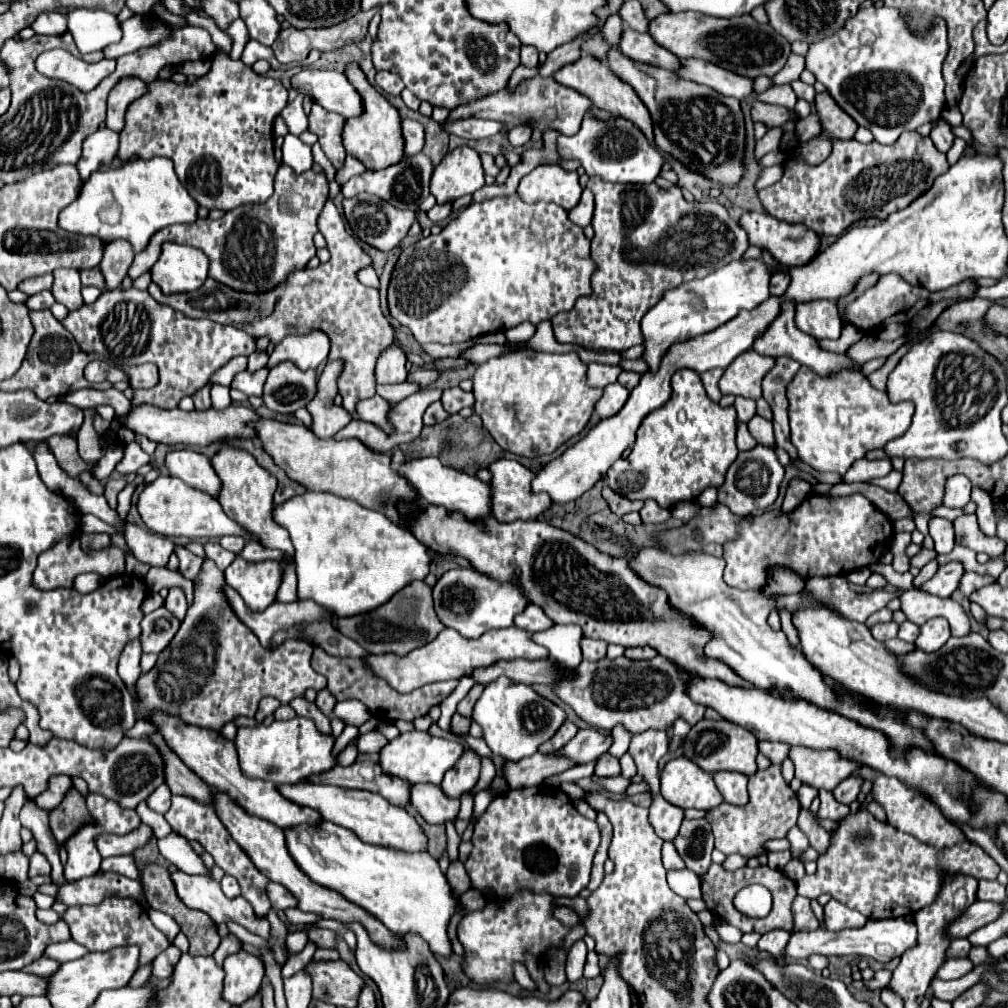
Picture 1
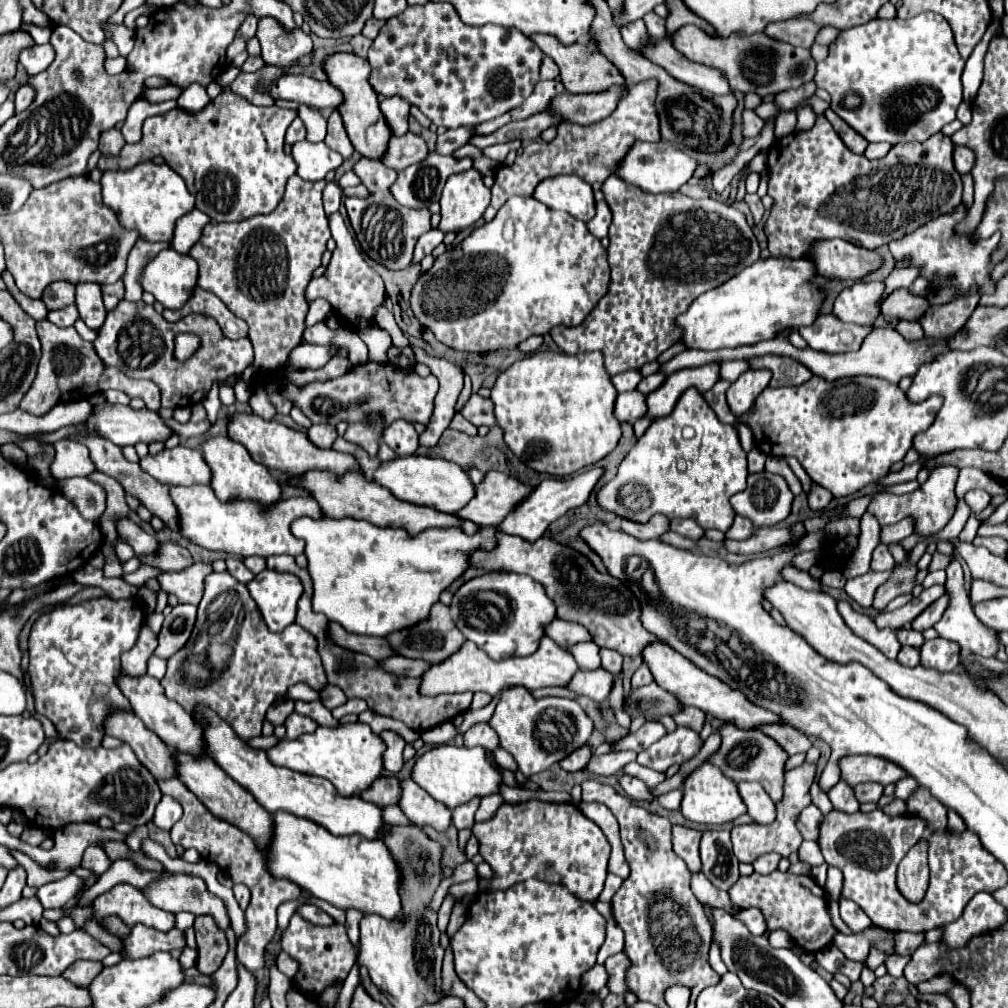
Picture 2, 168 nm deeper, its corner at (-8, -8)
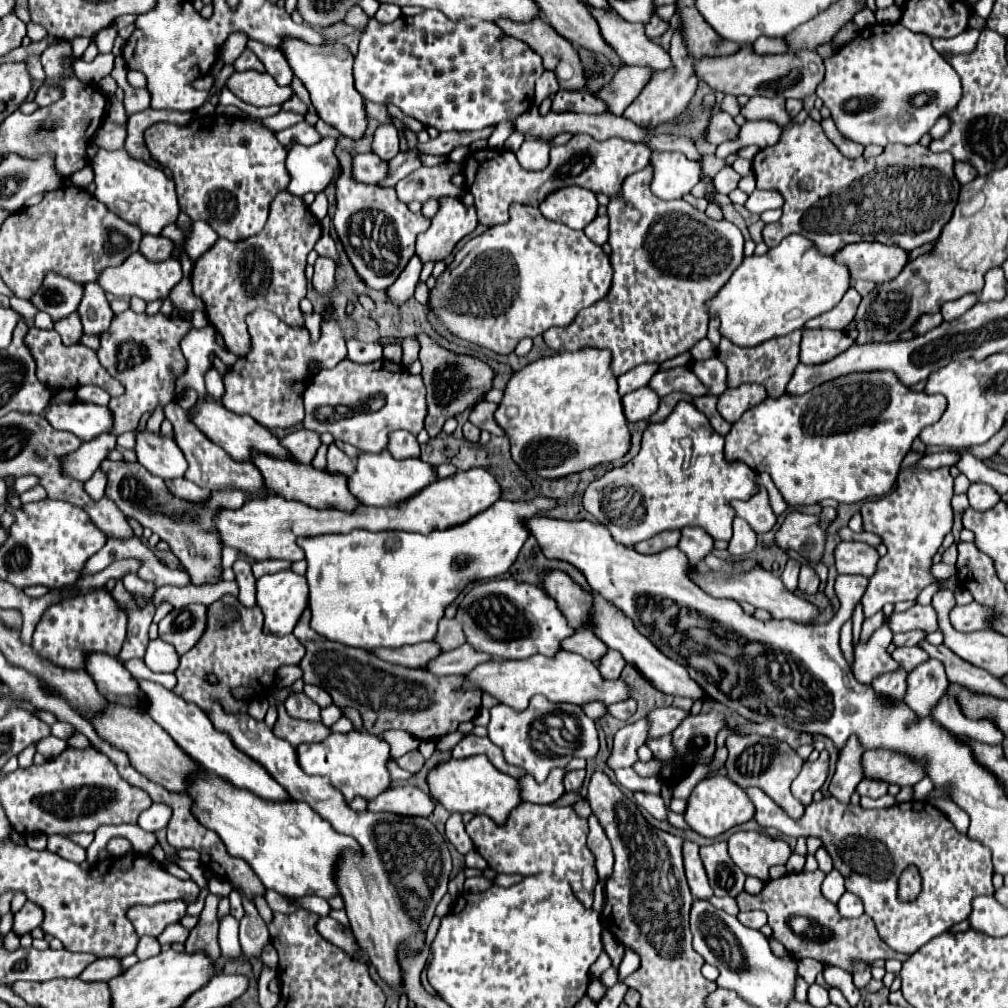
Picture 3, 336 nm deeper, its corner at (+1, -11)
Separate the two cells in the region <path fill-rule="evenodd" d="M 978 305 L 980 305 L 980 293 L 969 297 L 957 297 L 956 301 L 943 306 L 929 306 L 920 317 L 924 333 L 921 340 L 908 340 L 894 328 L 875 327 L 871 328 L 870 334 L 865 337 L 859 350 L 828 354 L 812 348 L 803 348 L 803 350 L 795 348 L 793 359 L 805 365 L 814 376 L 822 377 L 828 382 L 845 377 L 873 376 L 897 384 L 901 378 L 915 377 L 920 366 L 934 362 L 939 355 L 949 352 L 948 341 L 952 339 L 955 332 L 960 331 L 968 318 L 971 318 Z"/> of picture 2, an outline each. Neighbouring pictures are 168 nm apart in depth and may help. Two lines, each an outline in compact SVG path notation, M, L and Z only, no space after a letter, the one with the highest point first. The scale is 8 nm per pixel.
M980 293L969 297L957 297L956 301L943 306L929 306L920 317L924 337L944 338L960 331L980 305Z
M889 327L871 328L870 334L865 337L859 350L828 354L818 352L812 348L795 348L793 359L805 365L814 376L822 377L825 381L832 382L839 378L853 376L873 376L883 378L893 384L897 384L901 378L913 378L920 366L934 362L939 355L950 351L948 341L952 335L944 338L933 339L933 337L923 337L921 340L908 340L903 337L898 330Z

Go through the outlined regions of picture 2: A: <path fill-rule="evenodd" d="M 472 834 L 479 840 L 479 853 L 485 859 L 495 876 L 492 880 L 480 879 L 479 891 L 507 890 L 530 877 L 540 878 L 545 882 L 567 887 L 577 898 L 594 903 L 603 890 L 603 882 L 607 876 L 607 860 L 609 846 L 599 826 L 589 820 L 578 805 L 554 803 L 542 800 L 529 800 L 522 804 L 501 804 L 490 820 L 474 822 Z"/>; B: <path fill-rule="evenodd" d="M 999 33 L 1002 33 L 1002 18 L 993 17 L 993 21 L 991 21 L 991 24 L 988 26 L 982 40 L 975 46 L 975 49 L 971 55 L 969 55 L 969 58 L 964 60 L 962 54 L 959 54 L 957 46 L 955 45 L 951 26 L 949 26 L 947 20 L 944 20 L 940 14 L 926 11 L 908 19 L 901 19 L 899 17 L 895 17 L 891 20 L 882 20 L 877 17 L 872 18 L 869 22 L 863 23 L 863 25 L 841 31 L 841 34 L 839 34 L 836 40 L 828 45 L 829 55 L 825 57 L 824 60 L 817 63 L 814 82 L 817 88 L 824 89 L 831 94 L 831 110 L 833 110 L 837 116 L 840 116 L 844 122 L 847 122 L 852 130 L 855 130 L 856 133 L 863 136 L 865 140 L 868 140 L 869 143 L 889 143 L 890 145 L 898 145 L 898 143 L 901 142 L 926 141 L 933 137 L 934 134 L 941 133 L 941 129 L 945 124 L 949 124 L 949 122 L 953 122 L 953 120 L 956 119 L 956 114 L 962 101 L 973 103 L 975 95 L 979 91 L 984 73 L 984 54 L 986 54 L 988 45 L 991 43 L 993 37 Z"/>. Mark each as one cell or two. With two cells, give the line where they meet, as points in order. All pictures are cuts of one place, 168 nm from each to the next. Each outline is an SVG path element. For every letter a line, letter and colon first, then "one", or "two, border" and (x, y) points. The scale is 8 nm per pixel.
A: one
B: two, border (966, 60), (961, 75), (964, 100)

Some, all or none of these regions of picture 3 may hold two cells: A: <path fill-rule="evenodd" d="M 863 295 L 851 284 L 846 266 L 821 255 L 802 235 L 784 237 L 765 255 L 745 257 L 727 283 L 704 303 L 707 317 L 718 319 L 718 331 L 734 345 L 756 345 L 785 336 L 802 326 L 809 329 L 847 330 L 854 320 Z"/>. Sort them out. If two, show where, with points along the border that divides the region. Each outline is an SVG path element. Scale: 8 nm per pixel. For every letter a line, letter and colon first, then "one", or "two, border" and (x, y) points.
A: two, border (851, 284), (833, 307), (813, 316), (805, 325)

